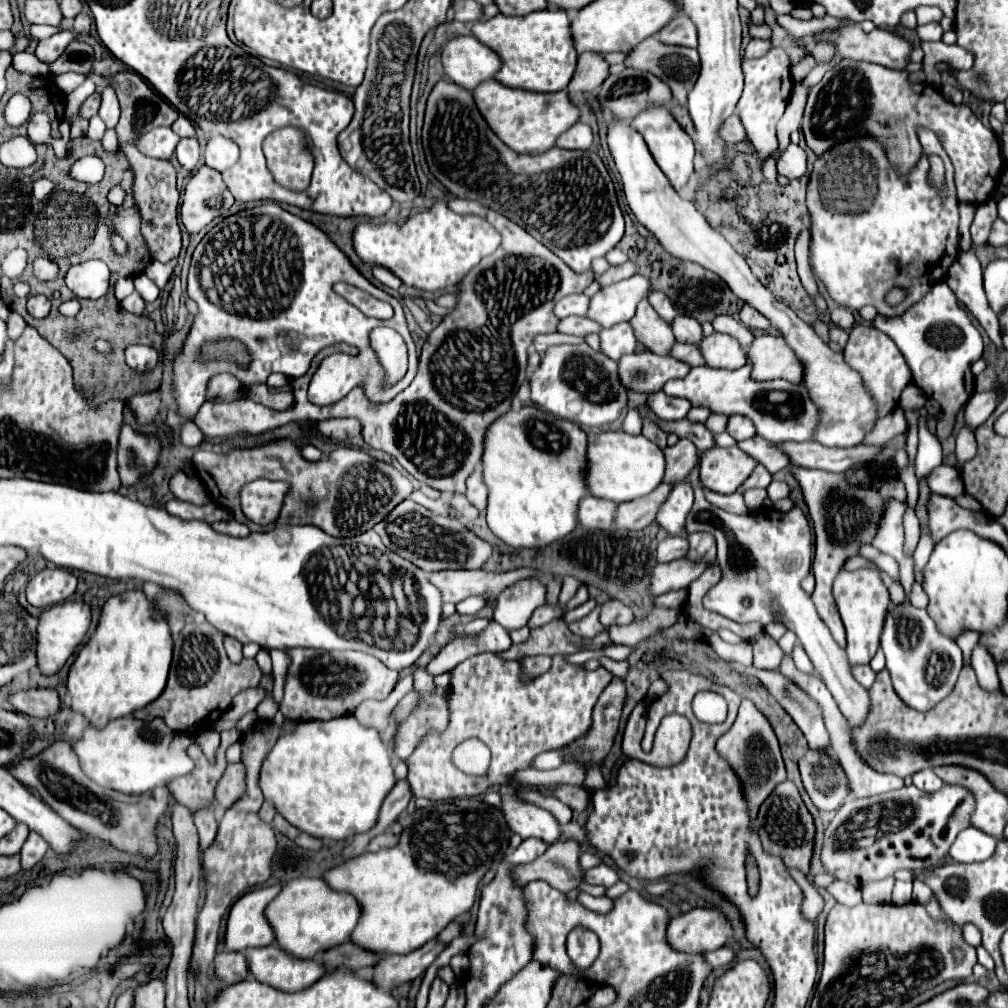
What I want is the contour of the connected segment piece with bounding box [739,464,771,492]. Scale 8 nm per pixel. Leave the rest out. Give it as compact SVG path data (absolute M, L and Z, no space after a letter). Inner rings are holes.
M757 464L755 470L751 472L751 476L747 478L747 482L739 488L739 492L747 490L747 488L767 488L769 484L771 484L771 472L763 464Z

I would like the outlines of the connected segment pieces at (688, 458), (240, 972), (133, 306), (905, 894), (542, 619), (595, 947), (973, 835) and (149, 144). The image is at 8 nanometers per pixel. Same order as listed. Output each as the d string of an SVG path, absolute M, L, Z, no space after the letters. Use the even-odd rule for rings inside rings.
M679 440L675 446L667 446L665 450L667 460L667 476L663 482L675 484L689 476L691 468L697 464L697 448L691 444L691 440Z
M223 950L215 956L213 972L215 976L219 976L219 980L223 980L225 986L237 984L249 976L245 956L241 952L229 952L229 950Z
M137 292L127 296L119 306L123 308L123 312L133 314L133 316L143 316L145 314L145 302L143 302L143 298Z
M895 882L893 902L895 904L907 904L907 902L911 902L911 882Z
M543 604L543 606L539 606L539 608L533 612L533 616L531 616L531 620L527 622L527 626L529 626L529 628L545 626L545 624L551 622L553 618L561 618L561 614L563 614L563 610L561 610L557 604L555 604L555 606Z
M575 928L567 936L567 952L579 970L589 968L599 954L599 940L591 930Z
M971 826L971 828L965 828L963 832L959 832L949 854L957 862L983 862L993 854L995 844L997 844L997 840L993 836Z
M155 128L155 130L141 136L139 150L145 156L169 160L171 154L175 152L177 142L179 142L179 136L175 136L175 132L171 128Z

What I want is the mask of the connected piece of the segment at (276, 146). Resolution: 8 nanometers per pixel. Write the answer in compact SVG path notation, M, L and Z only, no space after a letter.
M281 128L263 142L267 168L273 180L293 192L309 186L313 156L307 154L305 138L295 128Z

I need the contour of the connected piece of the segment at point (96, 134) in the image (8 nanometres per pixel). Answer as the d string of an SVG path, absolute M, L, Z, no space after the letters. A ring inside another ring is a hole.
M93 116L89 120L89 130L87 130L87 138L95 140L95 138L103 138L103 132L105 132L105 124L99 116Z

